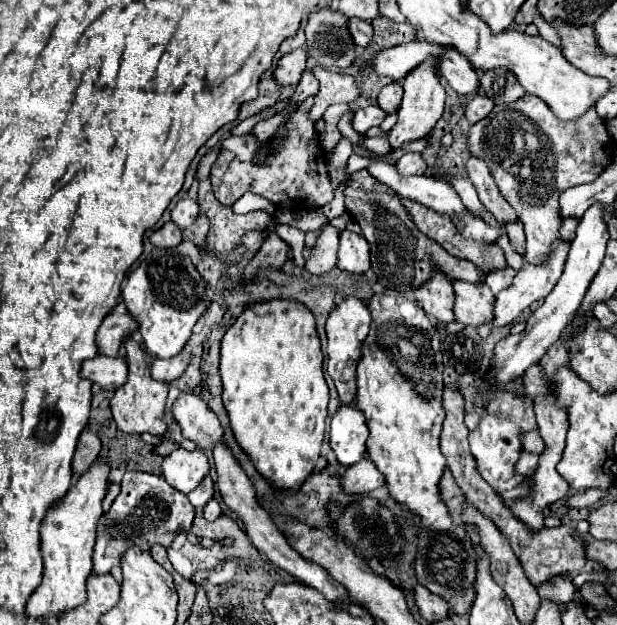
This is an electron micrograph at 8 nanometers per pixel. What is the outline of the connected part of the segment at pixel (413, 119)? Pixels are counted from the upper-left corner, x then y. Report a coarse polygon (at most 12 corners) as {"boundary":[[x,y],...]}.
{"boundary":[[437,59],[403,79],[391,147],[427,137],[443,115]]}

